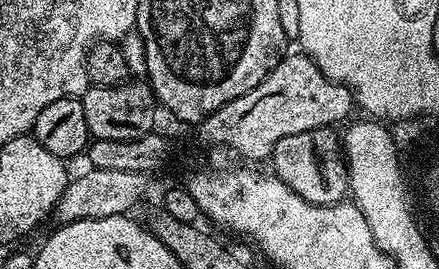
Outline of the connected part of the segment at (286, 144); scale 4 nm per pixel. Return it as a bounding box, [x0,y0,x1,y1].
[270,128,349,205]

